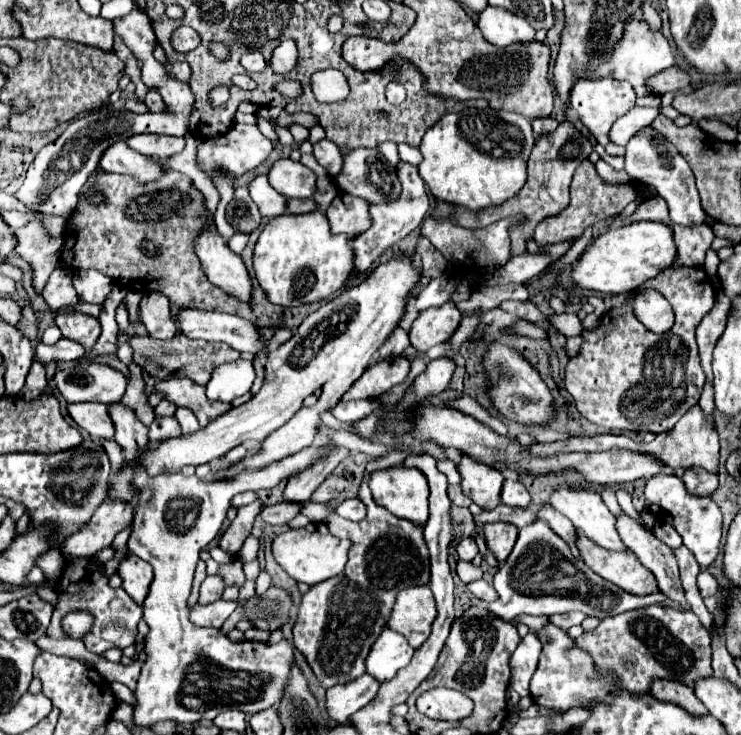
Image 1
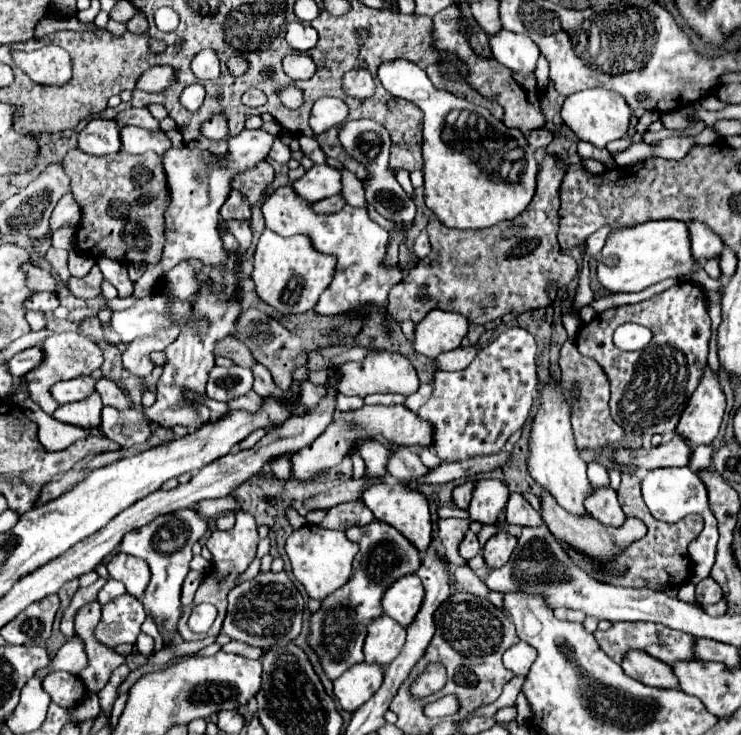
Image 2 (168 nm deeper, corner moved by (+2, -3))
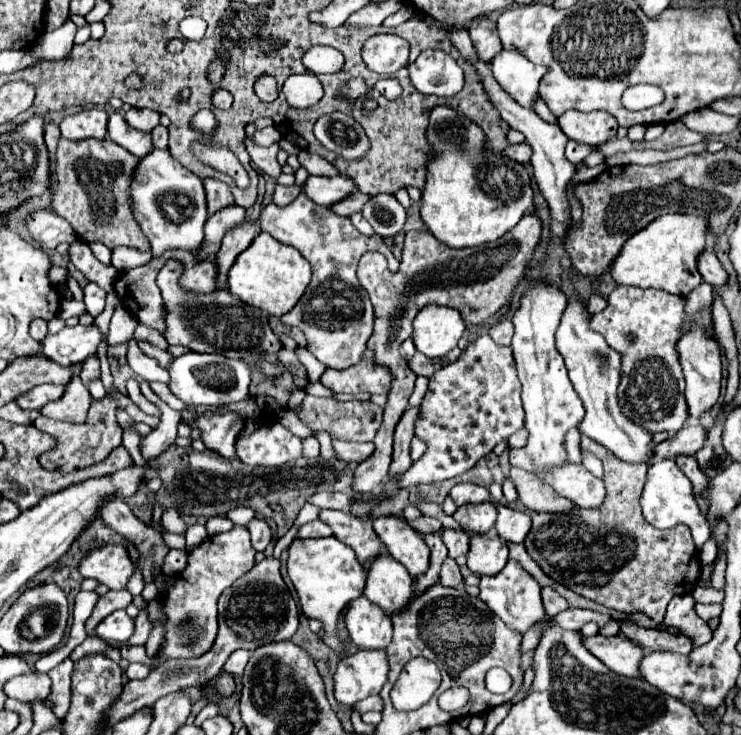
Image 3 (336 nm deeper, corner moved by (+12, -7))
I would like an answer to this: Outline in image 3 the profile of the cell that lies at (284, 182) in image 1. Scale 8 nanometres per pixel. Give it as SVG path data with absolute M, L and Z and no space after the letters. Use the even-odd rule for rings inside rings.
M308 176L302 190L312 202L316 202L320 206L332 206L334 202L348 196L354 190L354 184L346 176L338 176L338 178Z

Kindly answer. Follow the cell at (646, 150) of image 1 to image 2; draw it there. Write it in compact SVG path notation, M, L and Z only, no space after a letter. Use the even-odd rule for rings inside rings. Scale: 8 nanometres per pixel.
M692 220L692 222L688 222L688 230L690 230L690 240L692 240L692 254L698 260L704 262L704 260L720 256L724 244L714 232L710 232L710 228L706 224Z

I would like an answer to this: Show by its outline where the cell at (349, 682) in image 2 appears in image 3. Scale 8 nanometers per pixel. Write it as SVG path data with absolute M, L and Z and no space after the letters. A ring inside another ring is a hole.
M358 650L338 662L334 674L334 698L344 706L352 706L370 694L378 694L386 674L386 652Z

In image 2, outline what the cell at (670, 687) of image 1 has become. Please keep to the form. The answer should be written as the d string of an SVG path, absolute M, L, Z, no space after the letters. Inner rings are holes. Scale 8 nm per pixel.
M630 650L622 660L622 670L632 676L634 680L640 680L642 684L656 686L656 688L678 688L678 680L668 664L662 664L660 660L654 660L646 652L634 652Z

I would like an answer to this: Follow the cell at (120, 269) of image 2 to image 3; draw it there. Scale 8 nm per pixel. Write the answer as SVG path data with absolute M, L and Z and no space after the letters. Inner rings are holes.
M92 242L92 244L90 244L90 250L92 250L92 254L94 254L102 264L110 264L110 256L112 256L112 252L110 252L104 244L100 244L100 242Z

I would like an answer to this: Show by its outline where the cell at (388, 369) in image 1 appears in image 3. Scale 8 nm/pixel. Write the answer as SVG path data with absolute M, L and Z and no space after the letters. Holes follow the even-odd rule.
M366 350L358 364L352 364L350 368L344 368L344 370L328 368L322 374L320 382L326 388L334 392L344 392L344 394L358 394L358 392L388 394L392 384L392 372L384 368L384 364L378 364L372 352Z

